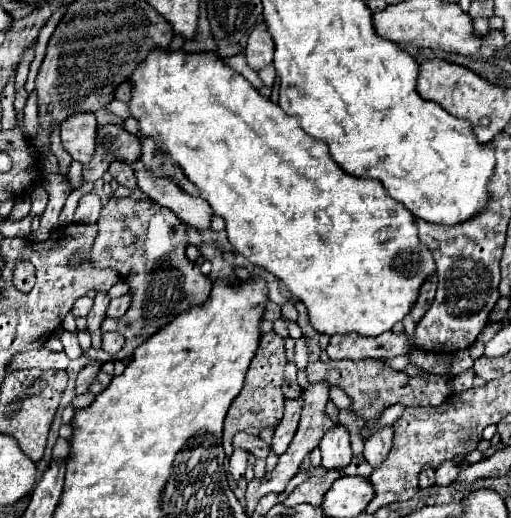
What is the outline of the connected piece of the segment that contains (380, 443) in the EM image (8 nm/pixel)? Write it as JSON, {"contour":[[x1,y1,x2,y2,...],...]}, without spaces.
{"contour":[[387,425,387,427,381,427,379,431,375,431,367,441,365,441,365,449,363,449,363,455,365,459,369,461,371,467,377,467,389,453,391,449,391,443,393,443,393,427]]}

